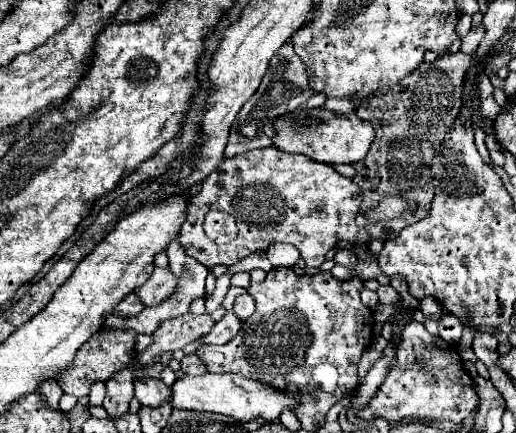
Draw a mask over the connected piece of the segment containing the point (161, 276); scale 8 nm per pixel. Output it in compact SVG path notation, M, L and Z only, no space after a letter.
M156 267L154 273L148 277L144 285L140 285L134 293L140 297L140 301L148 307L160 305L168 297L174 295L174 289L178 285L178 277L170 269L160 269Z

